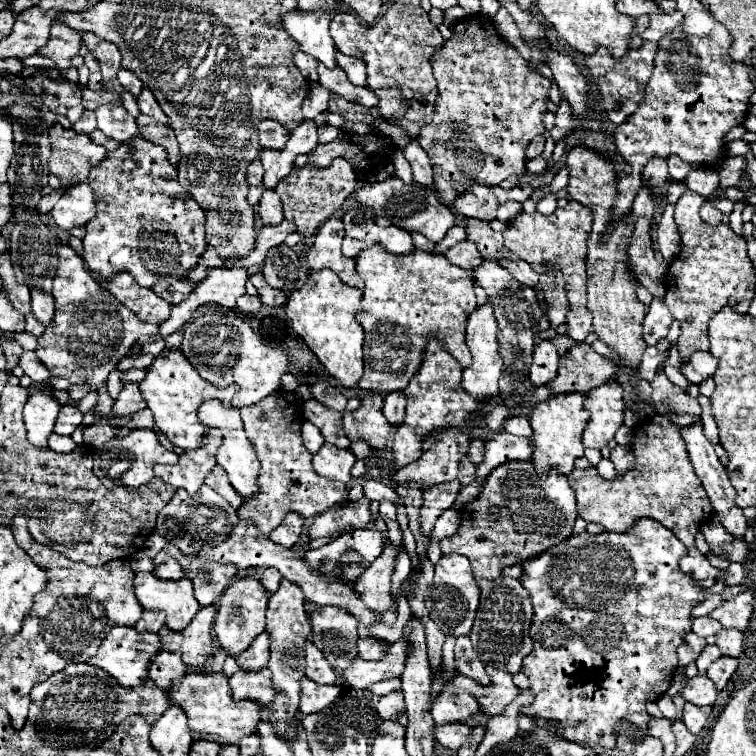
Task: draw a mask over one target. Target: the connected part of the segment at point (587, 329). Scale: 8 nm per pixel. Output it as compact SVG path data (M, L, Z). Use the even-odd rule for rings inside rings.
M570 202L566 208L556 208L550 216L544 216L540 212L526 214L522 212L514 220L508 222L508 230L504 232L504 244L508 244L508 250L520 256L522 260L528 260L532 270L536 272L550 272L554 266L564 276L566 282L566 294L572 304L572 310L568 312L568 336L584 342L586 336L592 332L592 314L588 312L586 304L586 240L592 232L592 212L576 202Z

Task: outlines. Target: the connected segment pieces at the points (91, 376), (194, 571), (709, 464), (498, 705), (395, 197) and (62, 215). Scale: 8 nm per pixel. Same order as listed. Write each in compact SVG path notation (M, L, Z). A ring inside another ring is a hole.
M58 244L58 258L60 264L52 288L52 296L56 300L56 316L52 326L46 328L46 332L38 338L36 356L48 368L50 376L66 378L72 384L88 382L90 388L100 394L98 404L94 408L98 418L104 424L110 422L114 426L124 426L126 420L130 420L128 416L110 416L114 400L106 392L106 378L126 356L132 344L142 336L154 336L158 332L158 326L138 320L134 312L124 308L124 304L120 304L112 294L108 294L108 290L102 288L90 276L82 256L70 244Z
M184 554L180 558L180 564L194 584L194 596L200 606L214 604L214 600L226 590L238 572L232 566L216 564L210 558L190 558Z
M696 422L696 424L690 424L690 426L684 426L680 428L680 434L686 442L686 448L688 448L688 454L690 454L690 460L694 464L694 470L698 474L698 478L702 480L704 484L704 490L714 506L714 514L718 516L718 520L722 522L722 526L726 528L726 532L730 532L734 538L744 538L744 532L748 528L748 520L744 518L742 510L736 506L736 490L732 488L730 480L728 480L728 474L726 474L726 468L722 466L722 462L718 460L718 456L714 454L714 446L706 440L704 432L702 432L702 422Z
M488 666L488 676L490 676L490 684L482 686L478 684L474 678L464 676L464 674L456 674L452 680L452 686L458 690L468 690L474 694L474 698L478 700L482 712L492 718L504 712L504 708L514 702L520 694L520 688L512 682L512 674L504 672L504 670L496 670L492 666Z
M390 176L388 180L370 182L370 184L362 186L356 192L356 200L374 210L376 224L380 224L380 226L394 224L404 230L416 230L416 232L424 234L428 240L432 240L434 244L442 242L446 232L456 224L456 216L454 216L452 208L438 200L438 194L434 188L428 188L428 186L422 186L416 182L404 184L398 176Z
M88 184L70 186L52 210L54 222L64 230L88 224L88 220L92 220L92 214L96 214L96 204L92 188Z

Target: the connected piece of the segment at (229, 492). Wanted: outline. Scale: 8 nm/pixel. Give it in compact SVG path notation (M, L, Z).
M216 464L216 466L212 468L212 472L206 476L206 484L208 484L212 490L216 490L220 496L224 496L224 498L230 502L230 506L240 508L242 500L240 500L238 492L232 488L232 484L230 484L228 474L224 472L224 468L220 468L220 466Z

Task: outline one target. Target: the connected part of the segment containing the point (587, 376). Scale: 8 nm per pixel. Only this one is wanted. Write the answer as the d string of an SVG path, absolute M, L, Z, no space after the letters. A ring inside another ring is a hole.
M578 344L560 356L558 374L546 388L552 394L590 392L608 380L612 380L612 364L608 364L608 358L596 354L588 344Z

